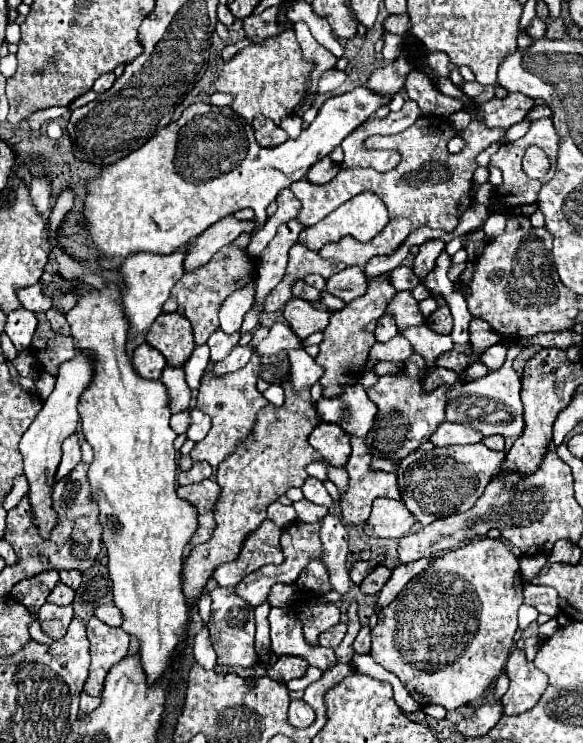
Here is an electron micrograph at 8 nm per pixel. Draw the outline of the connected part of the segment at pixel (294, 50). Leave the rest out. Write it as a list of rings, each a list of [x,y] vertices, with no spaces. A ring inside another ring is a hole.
[[[285,30],[265,40],[265,44],[249,44],[239,50],[229,62],[225,62],[215,88],[235,96],[231,108],[247,122],[251,122],[257,114],[263,114],[279,126],[281,120],[293,114],[307,96],[305,72],[309,72],[309,68],[305,68],[305,60],[301,60],[301,46],[297,44],[295,32]]]

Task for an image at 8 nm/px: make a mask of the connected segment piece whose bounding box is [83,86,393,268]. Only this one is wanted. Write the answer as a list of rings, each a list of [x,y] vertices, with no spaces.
[[[359,86],[347,94],[333,96],[321,106],[313,124],[305,128],[297,140],[287,140],[273,148],[263,148],[257,144],[253,126],[241,126],[239,130],[239,118],[229,106],[217,108],[203,102],[191,104],[189,108],[185,108],[179,120],[167,124],[139,150],[133,150],[123,160],[103,168],[101,178],[89,180],[83,214],[87,216],[87,232],[103,254],[101,266],[117,268],[131,252],[171,254],[197,238],[217,220],[231,216],[233,212],[243,208],[251,208],[255,212],[257,228],[253,234],[256,234],[266,223],[265,208],[277,198],[281,188],[287,188],[289,184],[305,178],[307,170],[313,164],[329,156],[333,148],[337,148],[345,140],[345,136],[349,136],[359,124],[369,120],[377,108],[387,106],[391,100],[393,98],[381,96],[367,86]]]

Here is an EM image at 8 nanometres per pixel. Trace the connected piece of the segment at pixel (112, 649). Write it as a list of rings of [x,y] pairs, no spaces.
[[[95,616],[87,624],[87,634],[91,642],[91,666],[89,678],[85,682],[85,692],[89,696],[101,696],[107,670],[117,664],[129,650],[129,634],[121,628],[103,624]]]

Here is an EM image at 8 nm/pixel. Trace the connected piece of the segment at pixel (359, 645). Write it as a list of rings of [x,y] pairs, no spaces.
[[[361,628],[361,632],[355,638],[355,652],[357,654],[369,654],[371,652],[371,634],[369,628]]]

